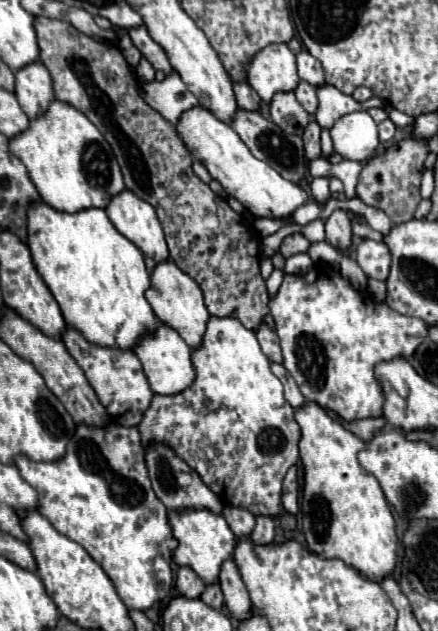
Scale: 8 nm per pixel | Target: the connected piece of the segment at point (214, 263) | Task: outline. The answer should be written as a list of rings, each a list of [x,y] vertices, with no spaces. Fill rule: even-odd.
[[[36,16],[34,28],[38,34],[40,62],[48,68],[54,82],[54,96],[60,102],[68,102],[82,114],[86,114],[90,122],[94,122],[94,126],[98,126],[98,130],[104,134],[104,138],[114,150],[118,164],[122,166],[120,170],[126,188],[154,206],[166,234],[170,258],[178,264],[182,272],[186,272],[190,278],[198,282],[208,312],[212,316],[234,316],[248,330],[256,330],[262,318],[268,314],[268,300],[270,300],[266,282],[258,270],[260,238],[254,232],[250,234],[250,230],[242,224],[242,216],[236,214],[224,198],[214,194],[210,186],[204,184],[192,172],[192,154],[180,140],[176,128],[160,114],[156,114],[156,110],[146,106],[144,98],[140,96],[138,76],[122,56],[122,50],[118,48],[116,52],[116,46],[90,38],[62,20]]]

